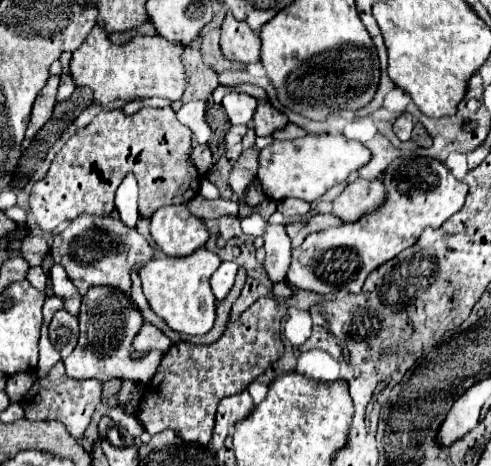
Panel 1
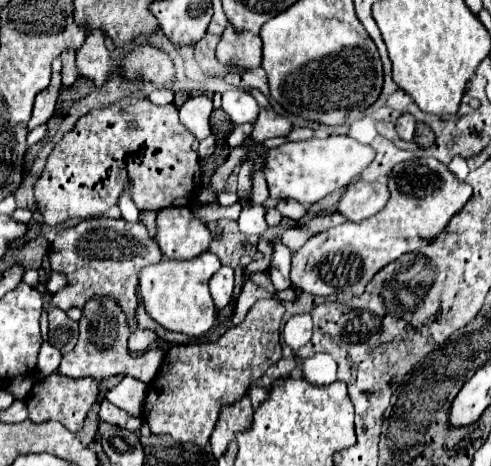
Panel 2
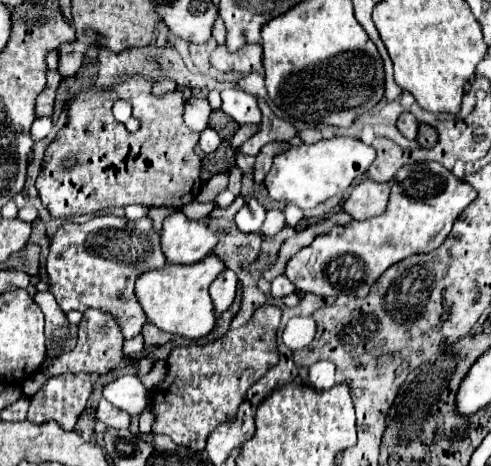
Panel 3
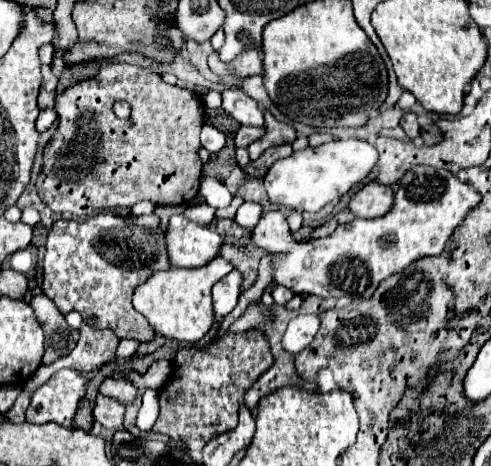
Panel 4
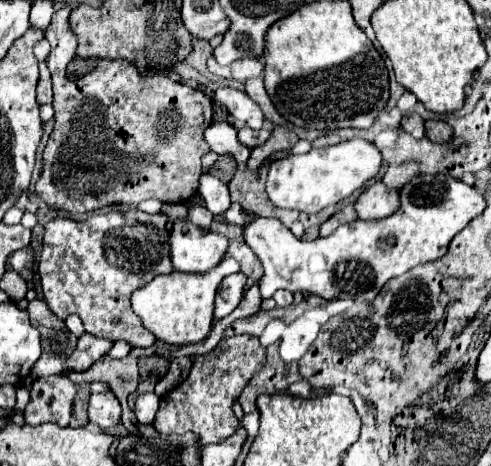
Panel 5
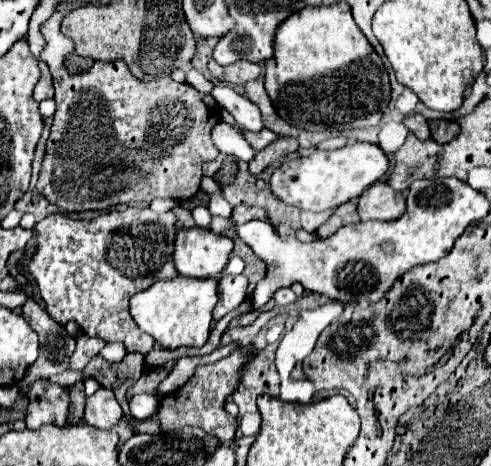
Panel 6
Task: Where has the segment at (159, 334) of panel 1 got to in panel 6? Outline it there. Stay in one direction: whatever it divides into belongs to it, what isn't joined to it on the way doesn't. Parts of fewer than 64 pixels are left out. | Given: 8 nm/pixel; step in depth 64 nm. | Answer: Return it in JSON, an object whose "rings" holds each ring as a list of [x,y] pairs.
{"rings":[[[112,342],[112,344],[106,344],[106,346],[102,348],[100,356],[106,358],[106,360],[110,360],[110,362],[118,362],[118,360],[122,360],[122,358],[126,356],[126,348],[124,348],[124,344]]]}

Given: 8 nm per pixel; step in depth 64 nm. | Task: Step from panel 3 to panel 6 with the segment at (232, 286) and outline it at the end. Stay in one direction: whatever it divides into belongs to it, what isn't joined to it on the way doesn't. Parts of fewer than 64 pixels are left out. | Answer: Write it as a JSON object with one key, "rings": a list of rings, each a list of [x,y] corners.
{"rings":[[[224,274],[220,278],[220,284],[218,284],[218,304],[214,308],[214,320],[218,322],[224,314],[232,312],[234,308],[238,308],[244,298],[246,298],[246,286],[248,286],[248,278],[244,274],[238,274],[238,276],[230,276],[230,274]]]}

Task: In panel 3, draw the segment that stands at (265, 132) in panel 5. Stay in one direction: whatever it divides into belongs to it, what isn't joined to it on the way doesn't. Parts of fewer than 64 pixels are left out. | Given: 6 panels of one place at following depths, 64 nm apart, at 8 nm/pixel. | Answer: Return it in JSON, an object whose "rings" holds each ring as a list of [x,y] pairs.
{"rings":[[[246,124],[246,126],[240,126],[238,130],[236,130],[236,134],[232,136],[232,140],[230,140],[230,144],[232,144],[232,148],[238,148],[238,146],[242,146],[254,132],[258,130],[258,126],[256,124]]]}

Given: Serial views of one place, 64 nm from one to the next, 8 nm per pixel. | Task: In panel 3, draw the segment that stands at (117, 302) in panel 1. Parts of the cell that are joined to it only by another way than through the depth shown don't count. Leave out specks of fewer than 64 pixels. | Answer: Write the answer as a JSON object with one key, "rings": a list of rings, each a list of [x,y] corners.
{"rings":[[[88,310],[88,312],[84,312],[82,322],[78,326],[80,326],[80,332],[78,332],[76,348],[68,354],[62,354],[58,360],[54,360],[54,364],[44,374],[36,372],[34,376],[30,376],[22,386],[22,392],[26,396],[32,396],[32,392],[36,392],[36,388],[42,388],[46,378],[56,376],[56,374],[66,374],[66,372],[72,372],[72,374],[108,374],[116,368],[134,368],[138,376],[146,376],[154,368],[154,362],[144,362],[144,360],[124,356],[124,352],[122,352],[124,336],[120,336],[120,324],[116,324],[116,320],[112,320],[112,316],[104,316],[104,312]]]}

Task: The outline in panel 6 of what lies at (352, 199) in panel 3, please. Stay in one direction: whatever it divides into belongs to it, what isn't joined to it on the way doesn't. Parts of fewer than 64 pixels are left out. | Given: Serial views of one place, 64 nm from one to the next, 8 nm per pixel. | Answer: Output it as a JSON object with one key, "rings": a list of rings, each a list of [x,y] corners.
{"rings":[[[386,182],[372,184],[358,200],[360,220],[394,220],[406,212],[404,194],[390,188]]]}

